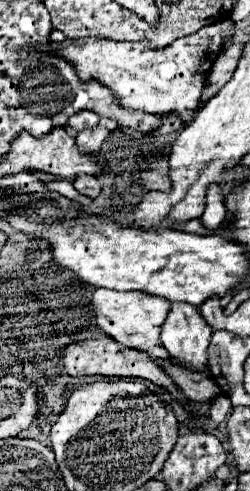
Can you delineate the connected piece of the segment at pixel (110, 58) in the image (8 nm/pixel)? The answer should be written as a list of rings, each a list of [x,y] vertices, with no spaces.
[[[227,18],[223,22],[203,26],[203,30],[183,36],[163,50],[151,42],[113,42],[87,36],[77,40],[67,38],[61,44],[49,42],[37,48],[37,52],[49,52],[67,60],[75,66],[77,76],[83,82],[95,80],[107,86],[113,92],[117,104],[125,110],[141,110],[159,116],[179,114],[183,124],[189,124],[195,120],[195,112],[201,108],[201,94],[207,86],[211,66],[223,50],[223,40],[231,38],[233,34],[233,20]]]

